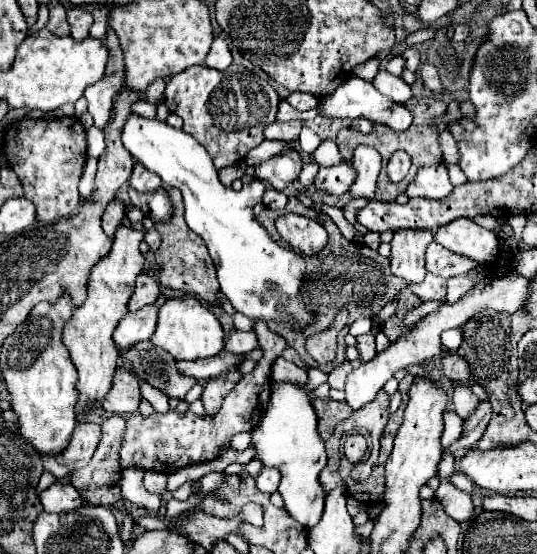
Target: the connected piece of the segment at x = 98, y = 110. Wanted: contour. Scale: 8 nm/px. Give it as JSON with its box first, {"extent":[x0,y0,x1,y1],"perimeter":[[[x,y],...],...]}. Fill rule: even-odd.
{"extent":[84,29,124,127],"perimeter":[[[106,29],[106,47],[108,47],[108,65],[104,77],[86,87],[84,97],[88,99],[88,113],[94,117],[96,127],[104,127],[108,123],[108,113],[112,109],[114,97],[124,87],[124,63],[122,63],[122,49],[114,29]]]}

